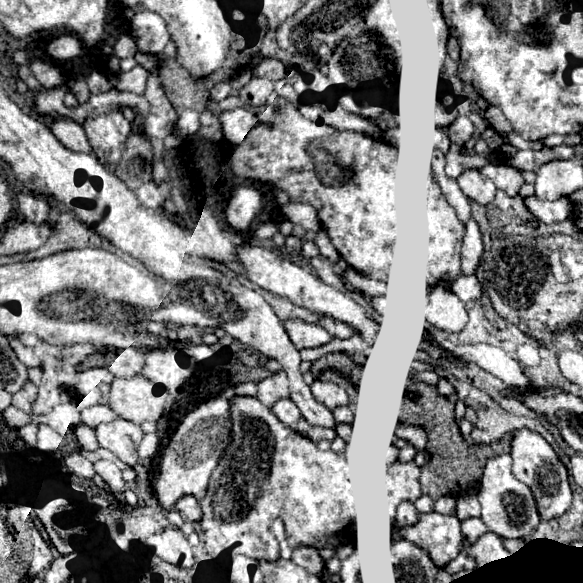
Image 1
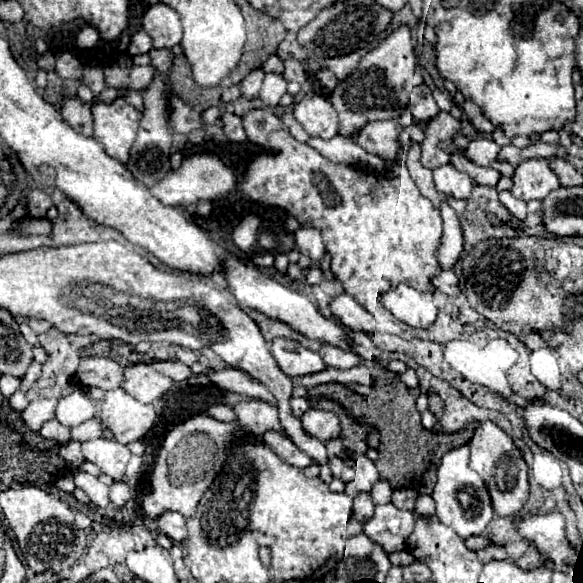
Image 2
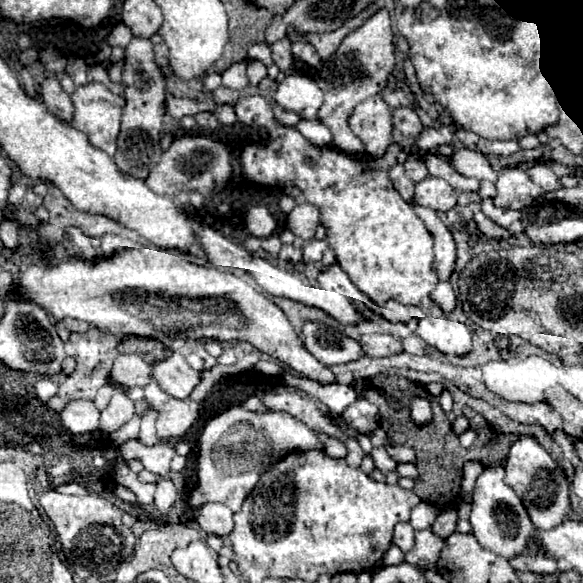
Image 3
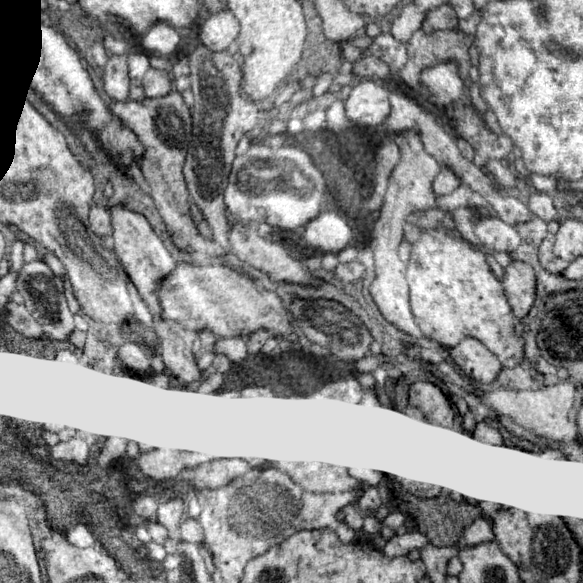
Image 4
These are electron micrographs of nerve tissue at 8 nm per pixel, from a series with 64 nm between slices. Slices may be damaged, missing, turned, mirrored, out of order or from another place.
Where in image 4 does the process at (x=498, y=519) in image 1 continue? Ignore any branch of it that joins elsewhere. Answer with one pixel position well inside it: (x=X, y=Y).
(x=487, y=576)

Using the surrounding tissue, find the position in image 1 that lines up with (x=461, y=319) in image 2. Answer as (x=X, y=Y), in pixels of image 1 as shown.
(x=492, y=323)

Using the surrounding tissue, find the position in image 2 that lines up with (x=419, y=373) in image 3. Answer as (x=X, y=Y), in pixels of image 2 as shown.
(x=387, y=347)

